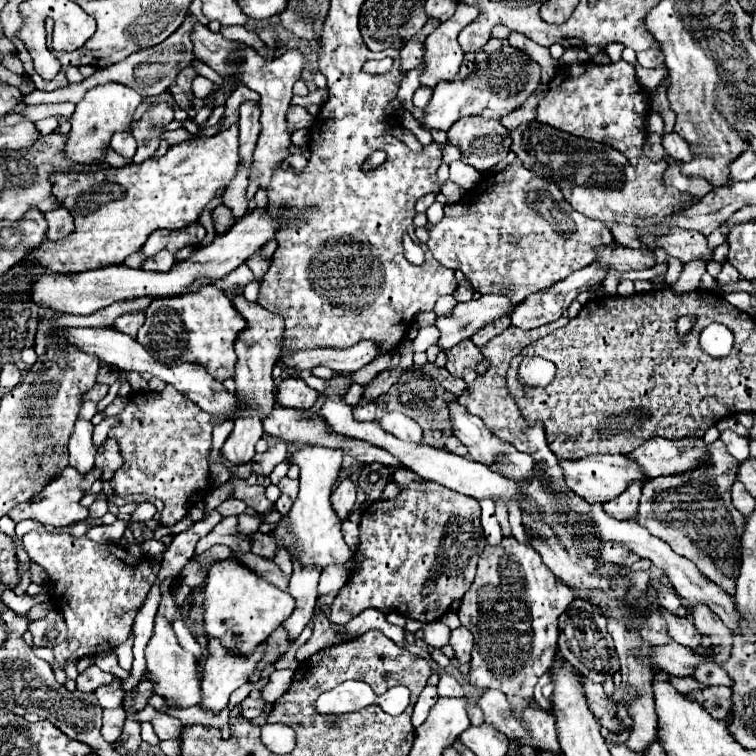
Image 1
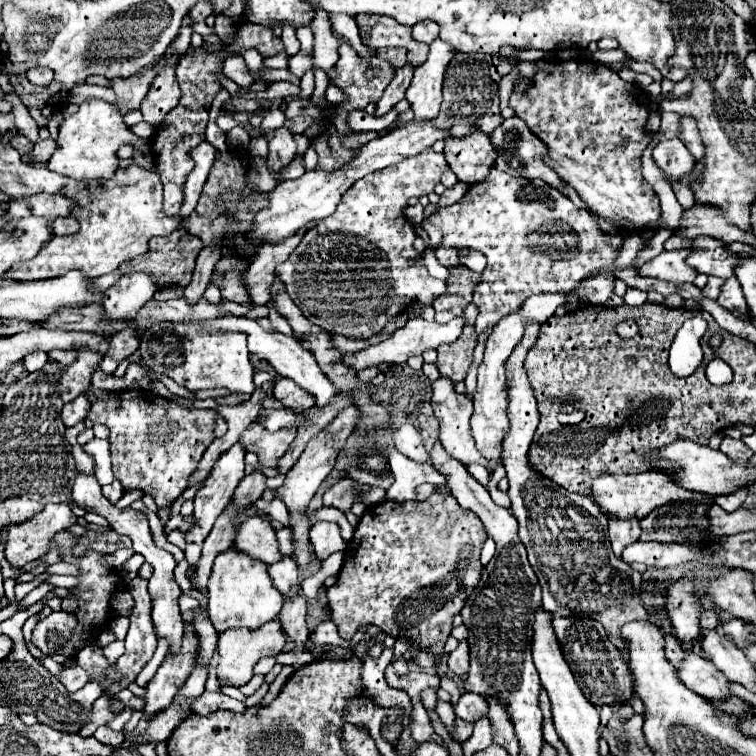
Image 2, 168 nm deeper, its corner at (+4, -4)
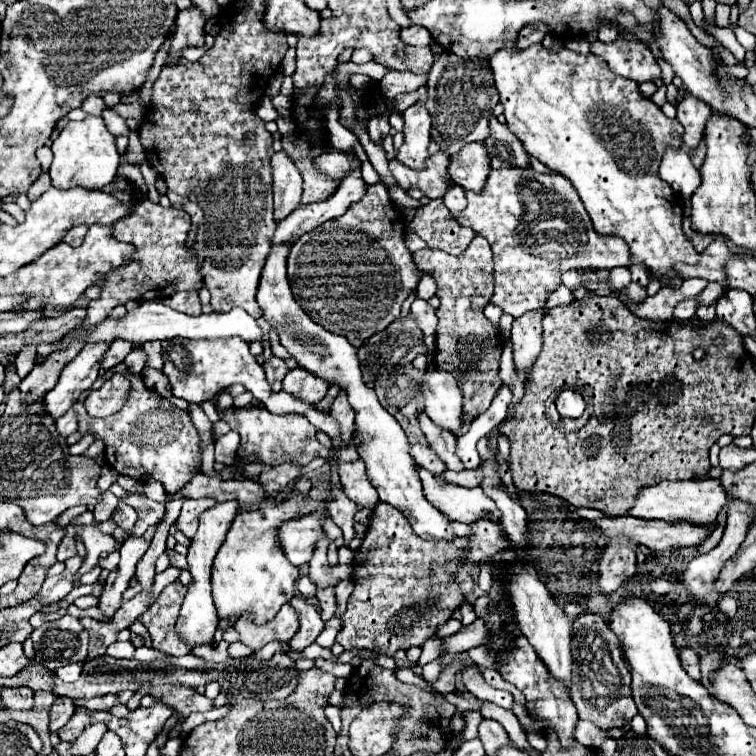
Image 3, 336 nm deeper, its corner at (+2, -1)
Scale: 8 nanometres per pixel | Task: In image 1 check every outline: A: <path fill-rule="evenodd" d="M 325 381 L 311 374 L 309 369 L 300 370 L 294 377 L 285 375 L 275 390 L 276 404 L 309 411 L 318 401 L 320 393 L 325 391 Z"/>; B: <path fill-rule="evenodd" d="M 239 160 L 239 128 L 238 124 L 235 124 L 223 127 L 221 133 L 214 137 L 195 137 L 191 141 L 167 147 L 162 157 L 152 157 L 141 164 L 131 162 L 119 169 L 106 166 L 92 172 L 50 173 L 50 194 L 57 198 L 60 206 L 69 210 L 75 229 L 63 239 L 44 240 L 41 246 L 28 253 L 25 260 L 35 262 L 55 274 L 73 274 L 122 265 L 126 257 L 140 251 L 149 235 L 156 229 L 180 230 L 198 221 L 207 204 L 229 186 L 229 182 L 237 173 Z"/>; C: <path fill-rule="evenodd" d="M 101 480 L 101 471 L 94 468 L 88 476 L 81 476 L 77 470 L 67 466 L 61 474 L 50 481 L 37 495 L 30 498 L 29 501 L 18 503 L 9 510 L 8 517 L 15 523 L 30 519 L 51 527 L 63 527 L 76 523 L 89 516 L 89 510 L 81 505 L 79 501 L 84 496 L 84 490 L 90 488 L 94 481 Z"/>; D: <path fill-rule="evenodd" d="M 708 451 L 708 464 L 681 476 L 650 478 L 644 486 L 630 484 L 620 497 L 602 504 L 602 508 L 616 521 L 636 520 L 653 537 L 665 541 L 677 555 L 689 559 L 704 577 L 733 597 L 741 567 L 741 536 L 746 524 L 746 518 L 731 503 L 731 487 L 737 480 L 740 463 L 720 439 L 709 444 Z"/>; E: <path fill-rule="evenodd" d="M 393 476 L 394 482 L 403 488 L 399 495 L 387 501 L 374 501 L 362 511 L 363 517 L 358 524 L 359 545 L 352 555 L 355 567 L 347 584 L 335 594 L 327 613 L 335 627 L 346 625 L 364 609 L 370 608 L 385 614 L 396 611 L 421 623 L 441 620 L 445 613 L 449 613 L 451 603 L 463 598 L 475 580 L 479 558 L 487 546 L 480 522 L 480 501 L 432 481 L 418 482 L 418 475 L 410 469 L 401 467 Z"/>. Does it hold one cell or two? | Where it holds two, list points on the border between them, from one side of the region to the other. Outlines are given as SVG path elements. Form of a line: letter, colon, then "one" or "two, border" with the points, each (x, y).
A: two, border (297, 376), (308, 385), (319, 394)
B: one
C: one
D: two, border (642, 486), (639, 503), (636, 519)
E: one

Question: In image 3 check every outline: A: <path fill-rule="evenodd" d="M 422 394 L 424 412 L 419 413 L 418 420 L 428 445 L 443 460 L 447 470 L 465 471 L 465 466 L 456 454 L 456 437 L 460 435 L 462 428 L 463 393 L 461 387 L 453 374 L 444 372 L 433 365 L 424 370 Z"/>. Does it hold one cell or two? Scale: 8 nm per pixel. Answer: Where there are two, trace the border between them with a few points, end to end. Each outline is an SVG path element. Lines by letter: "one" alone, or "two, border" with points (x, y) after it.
A: two, border (425, 411), (426, 415), (436, 425), (448, 429), (457, 435)

